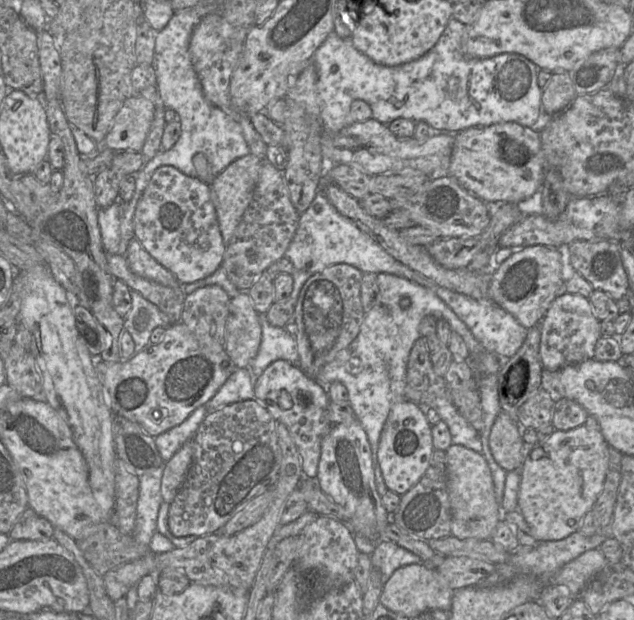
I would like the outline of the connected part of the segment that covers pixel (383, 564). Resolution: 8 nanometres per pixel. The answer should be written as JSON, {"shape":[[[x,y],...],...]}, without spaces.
{"shape":[[[385,540],[377,541],[374,552],[369,556],[372,568],[380,572],[382,584],[385,584],[397,569],[422,563],[417,555]]]}

